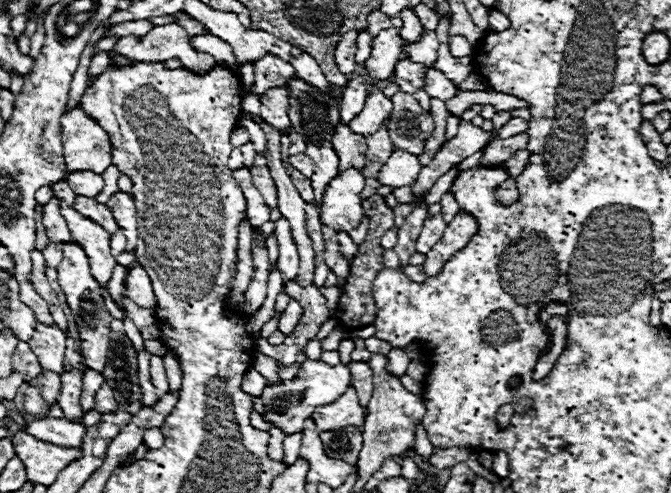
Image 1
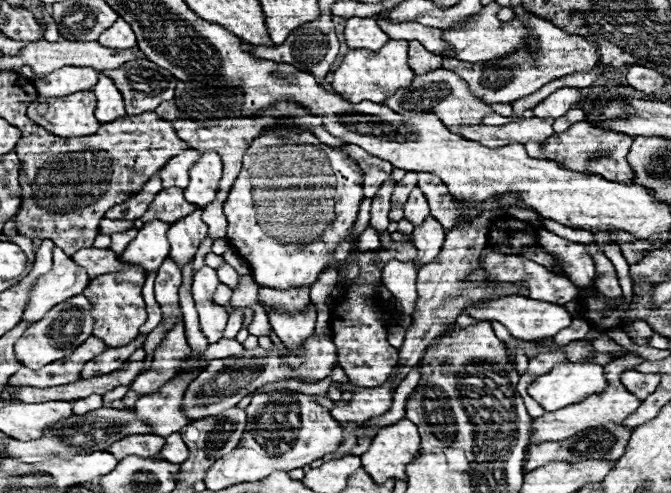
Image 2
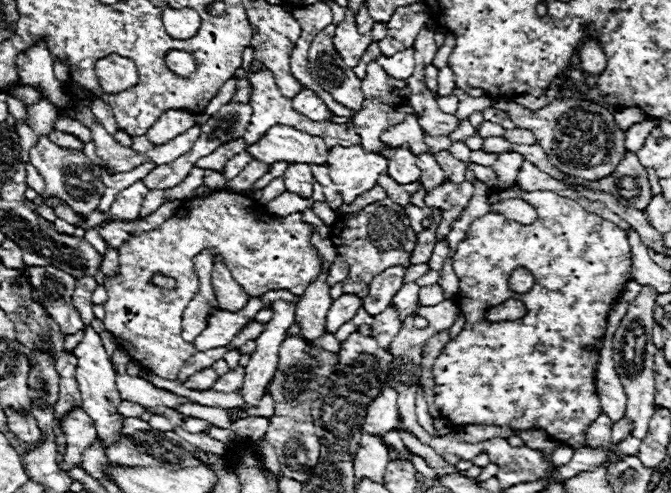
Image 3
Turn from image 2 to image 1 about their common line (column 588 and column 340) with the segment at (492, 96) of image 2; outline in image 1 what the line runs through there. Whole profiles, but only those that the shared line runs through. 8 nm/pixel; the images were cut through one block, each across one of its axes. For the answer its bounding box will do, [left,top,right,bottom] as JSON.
[336,30,358,74]

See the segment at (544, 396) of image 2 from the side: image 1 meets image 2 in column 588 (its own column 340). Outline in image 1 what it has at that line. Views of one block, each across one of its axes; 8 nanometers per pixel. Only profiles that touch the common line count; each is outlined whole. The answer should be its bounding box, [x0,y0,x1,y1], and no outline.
[260,360,350,434]

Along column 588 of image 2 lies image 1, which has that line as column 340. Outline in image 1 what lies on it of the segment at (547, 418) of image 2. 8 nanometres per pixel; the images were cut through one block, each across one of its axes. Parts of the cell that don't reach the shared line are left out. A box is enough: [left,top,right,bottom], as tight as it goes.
[312,386,364,432]

